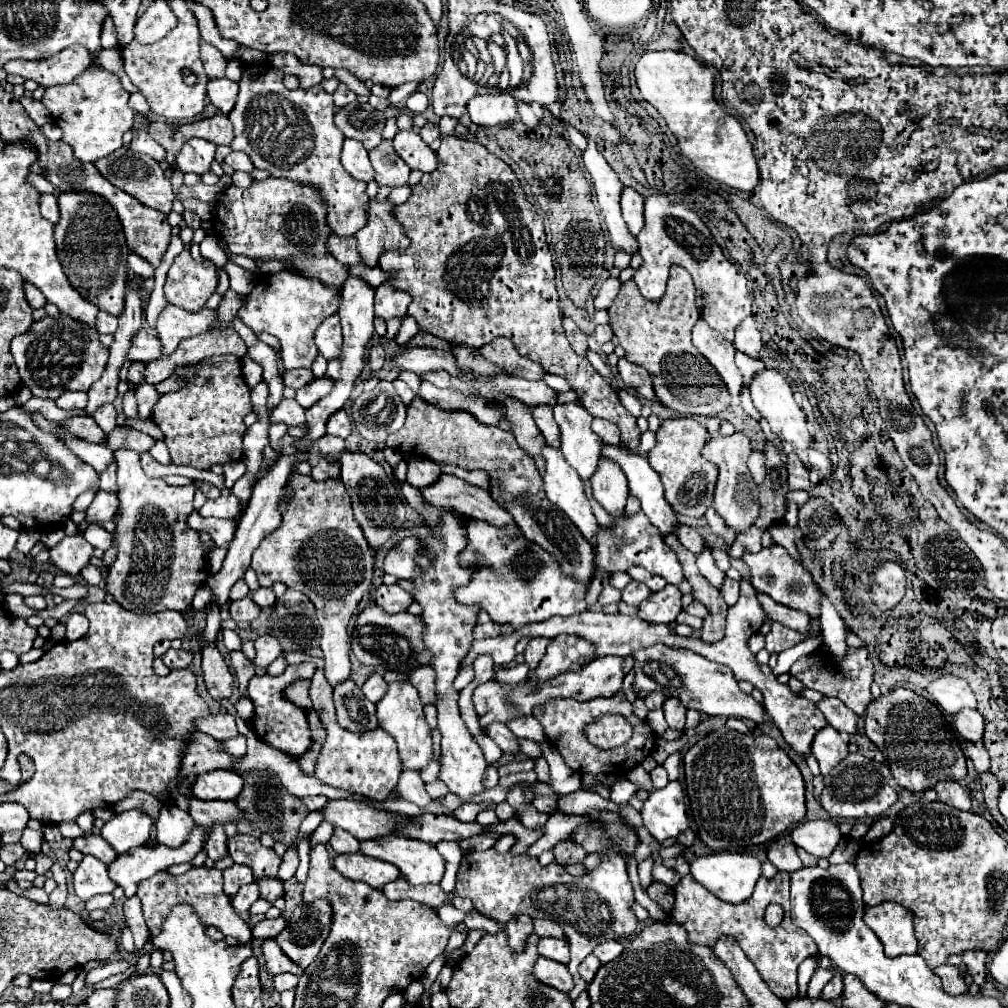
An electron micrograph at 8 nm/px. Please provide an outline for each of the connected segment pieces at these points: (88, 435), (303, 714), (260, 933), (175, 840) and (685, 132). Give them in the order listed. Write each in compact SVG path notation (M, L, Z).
M69 417L67 421L61 421L59 425L61 429L65 429L65 433L77 439L85 439L89 443L103 443L105 433L99 429L93 417Z
M302 662L299 665L289 665L287 671L279 677L271 677L271 675L255 675L249 681L247 687L247 697L253 701L255 705L255 715L251 719L251 727L253 731L273 749L279 749L281 753L299 759L309 747L311 747L311 731L307 725L307 711L293 705L287 697L285 697L285 687L295 683L295 681L305 681L305 679L312 679L316 665L311 662Z
M277 917L277 919L263 919L261 923L257 923L253 927L253 937L261 937L261 939L273 939L277 937L281 931L285 929L285 919Z
M163 805L155 823L155 841L167 847L179 847L193 829L193 819L177 805Z
M649 51L637 61L635 77L643 99L659 111L671 133L677 137L681 153L699 171L727 187L753 191L759 183L753 147L739 121L725 115L713 99L713 71L707 65L677 51Z

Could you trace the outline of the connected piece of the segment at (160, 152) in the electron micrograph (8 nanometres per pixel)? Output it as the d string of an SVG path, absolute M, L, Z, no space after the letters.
M135 131L135 133L133 133L131 151L141 153L141 155L149 155L149 157L153 157L153 159L159 161L159 163L163 163L165 157L167 157L167 151L165 151L159 143L155 143L145 131Z

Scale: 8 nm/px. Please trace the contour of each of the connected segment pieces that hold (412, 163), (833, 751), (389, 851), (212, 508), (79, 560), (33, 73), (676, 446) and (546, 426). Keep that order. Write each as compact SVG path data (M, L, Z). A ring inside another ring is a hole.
M399 131L393 139L397 155L411 167L421 173L431 173L437 169L435 151L417 135L417 131Z
M825 727L821 729L817 735L815 735L815 741L813 741L813 749L811 753L817 757L819 761L819 767L821 767L821 775L827 775L833 767L837 767L847 755L849 755L849 749L847 749L847 739L835 731L833 727Z
M389 835L381 839L361 841L361 853L393 863L411 885L439 883L445 871L445 859L429 843Z
M233 493L231 495L221 495L217 499L207 499L207 503L199 509L201 517L221 517L221 519L233 519L239 517L243 511L245 503L237 499Z
M83 535L65 537L51 549L51 561L67 575L77 575L93 557L93 545Z
M71 45L61 53L41 59L41 61L25 61L13 59L3 65L3 69L11 75L21 75L25 79L37 81L41 87L53 87L67 81L73 81L91 65L89 51L83 45Z
M667 419L661 423L657 431L657 445L649 451L647 459L651 467L659 473L665 485L665 499L673 507L675 513L701 519L705 511L713 503L713 489L717 483L717 465L711 465L707 459L701 457L701 449L707 443L709 433L707 429L695 419Z
M537 405L537 407L531 407L531 413L533 413L533 419L537 423L537 427L541 429L541 433L545 435L545 441L551 445L551 447L559 447L559 427L553 419L553 413L549 409L549 405Z

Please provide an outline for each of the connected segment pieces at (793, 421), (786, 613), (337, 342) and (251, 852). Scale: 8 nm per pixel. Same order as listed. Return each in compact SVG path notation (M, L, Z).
M763 369L759 375L751 379L751 399L757 407L757 411L769 421L771 431L783 441L785 453L797 453L797 457L807 465L807 445L811 441L811 433L807 429L807 421L799 409L799 405L793 399L793 391L789 383L775 371L775 369Z
M757 593L757 599L759 599L759 603L761 603L761 607L763 607L763 611L767 613L769 619L809 635L809 615L805 615L801 611L795 611L795 609L789 609L785 605L769 599L765 593Z
M337 313L327 317L315 331L315 345L325 359L335 359L341 353L341 323Z
M237 833L235 837L229 837L227 845L231 859L235 863L243 863L251 867L255 879L261 879L265 875L277 875L281 859L275 855L273 849L263 847L257 837Z

